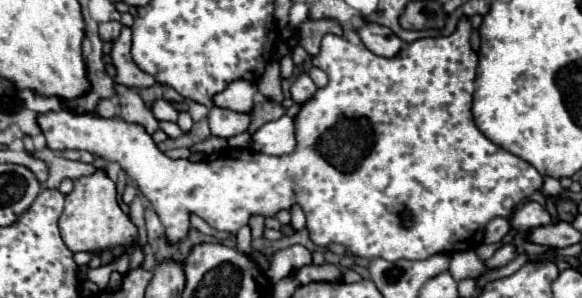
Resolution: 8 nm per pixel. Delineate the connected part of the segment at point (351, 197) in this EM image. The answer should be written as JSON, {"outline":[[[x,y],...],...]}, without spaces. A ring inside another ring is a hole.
{"outline":[[[461,17],[457,23],[457,29],[449,35],[449,37],[423,37],[417,39],[409,45],[405,45],[395,57],[387,59],[387,57],[379,57],[375,53],[371,53],[367,47],[363,45],[351,45],[347,39],[337,37],[337,35],[325,35],[319,47],[319,53],[311,57],[315,67],[321,67],[327,75],[329,75],[329,83],[321,89],[315,91],[315,95],[305,101],[299,109],[299,113],[295,115],[295,151],[289,155],[281,155],[281,157],[269,157],[269,155],[261,155],[249,149],[223,149],[221,153],[209,155],[203,161],[191,163],[187,159],[169,159],[153,141],[153,137],[145,131],[145,127],[137,125],[137,123],[127,123],[119,117],[111,117],[105,119],[97,113],[75,113],[71,109],[61,109],[57,113],[43,113],[39,115],[39,125],[47,137],[47,147],[53,151],[63,151],[63,149],[83,149],[93,153],[95,157],[101,157],[105,161],[117,163],[139,187],[139,191],[149,199],[153,211],[159,215],[163,227],[165,227],[165,239],[169,245],[179,243],[181,239],[187,237],[189,233],[189,217],[191,213],[197,213],[201,219],[205,219],[211,227],[225,231],[225,233],[237,233],[245,223],[249,223],[251,215],[263,215],[263,217],[275,217],[281,209],[291,211],[293,205],[301,205],[305,217],[307,217],[307,231],[309,231],[309,239],[319,245],[319,247],[327,247],[329,243],[341,243],[345,245],[353,255],[357,257],[381,257],[387,261],[397,261],[397,259],[429,259],[431,255],[437,253],[457,253],[457,251],[467,251],[467,249],[477,249],[483,243],[483,233],[485,233],[485,225],[493,219],[493,217],[509,217],[515,209],[515,205],[519,205],[523,199],[531,197],[535,191],[541,189],[543,185],[543,177],[537,173],[537,169],[533,165],[529,165],[527,161],[515,157],[513,153],[505,151],[503,147],[491,143],[473,123],[473,115],[471,115],[471,101],[473,101],[473,81],[475,81],[475,71],[477,71],[477,53],[471,49],[469,45],[469,35],[471,35],[471,23],[467,17]],[[409,211],[411,215],[411,227],[405,227],[403,223],[403,213]]]}

